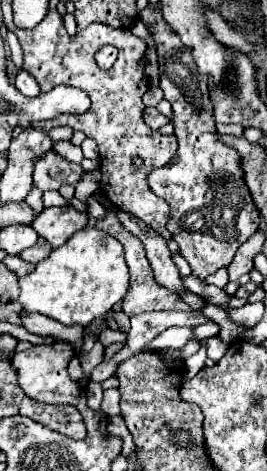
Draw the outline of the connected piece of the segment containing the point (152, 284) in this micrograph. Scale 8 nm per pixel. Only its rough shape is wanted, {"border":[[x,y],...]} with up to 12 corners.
{"border":[[108,209],[96,221],[116,237],[130,267],[130,293],[122,311],[170,311],[186,305],[176,293],[156,285],[138,237]]}

